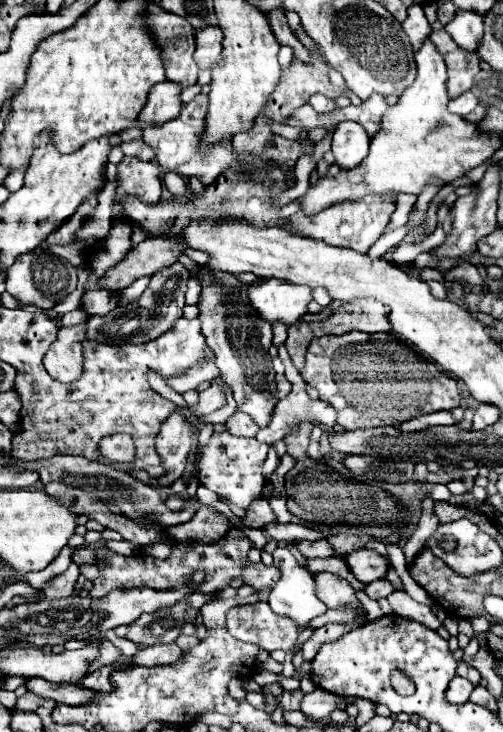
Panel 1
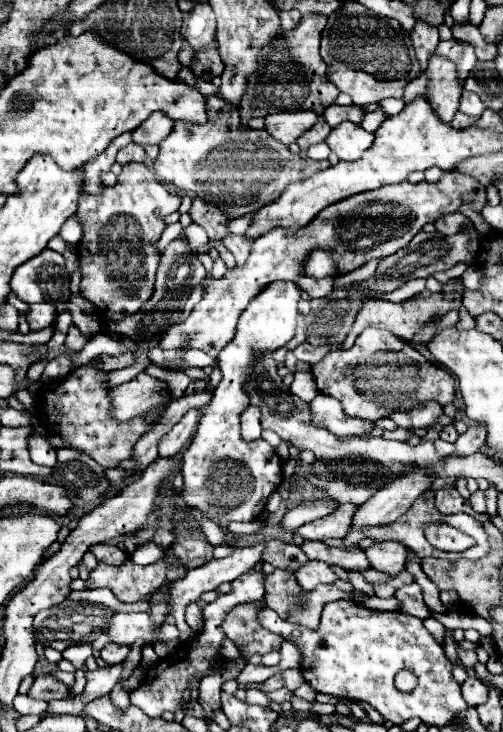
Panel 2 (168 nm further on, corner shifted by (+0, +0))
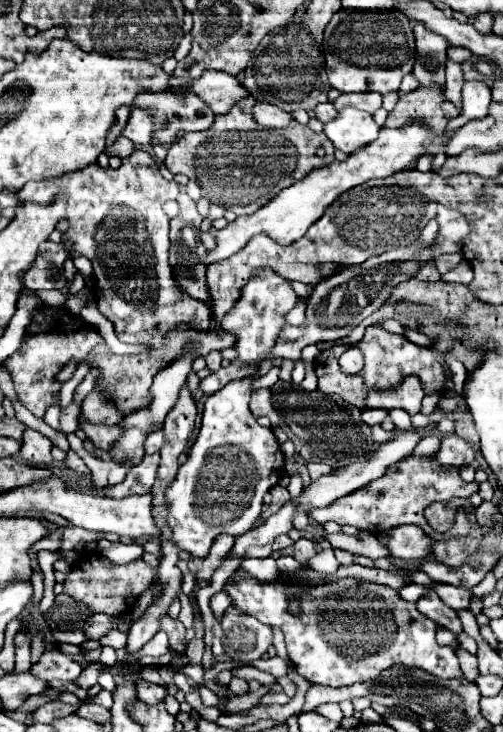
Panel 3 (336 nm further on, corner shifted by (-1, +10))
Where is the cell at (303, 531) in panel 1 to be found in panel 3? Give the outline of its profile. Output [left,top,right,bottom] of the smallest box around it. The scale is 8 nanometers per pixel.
[310,456,478,541]

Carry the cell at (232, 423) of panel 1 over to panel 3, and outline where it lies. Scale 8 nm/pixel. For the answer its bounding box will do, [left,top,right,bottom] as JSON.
[250,388,276,416]

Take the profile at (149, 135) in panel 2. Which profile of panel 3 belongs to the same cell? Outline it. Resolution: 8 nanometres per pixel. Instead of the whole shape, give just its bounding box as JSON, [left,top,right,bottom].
[122,108,152,144]

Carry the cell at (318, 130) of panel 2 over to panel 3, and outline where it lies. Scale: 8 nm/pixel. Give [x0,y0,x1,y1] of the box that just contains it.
[316,102,336,122]

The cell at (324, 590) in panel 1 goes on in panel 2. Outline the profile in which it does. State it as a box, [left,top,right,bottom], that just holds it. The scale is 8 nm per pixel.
[295,560,339,590]

